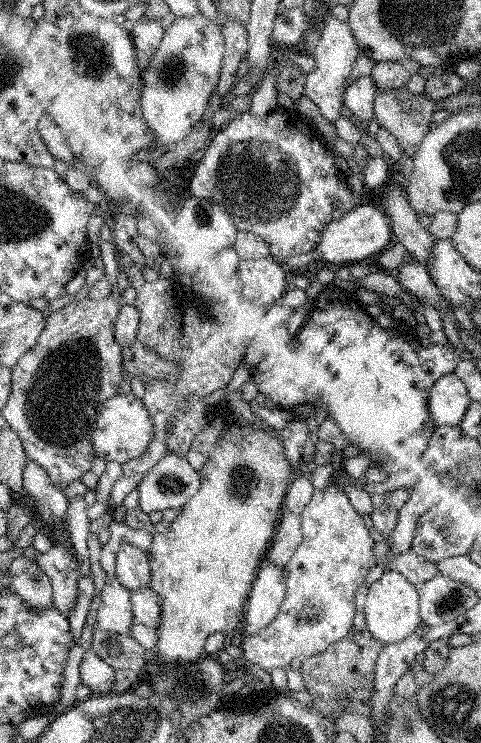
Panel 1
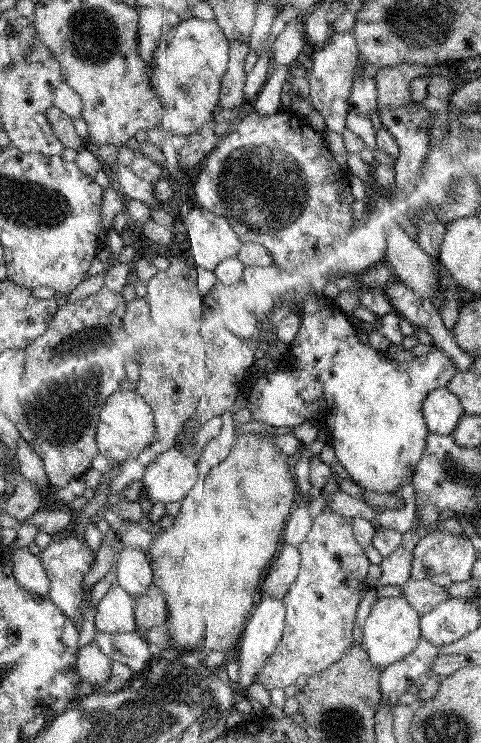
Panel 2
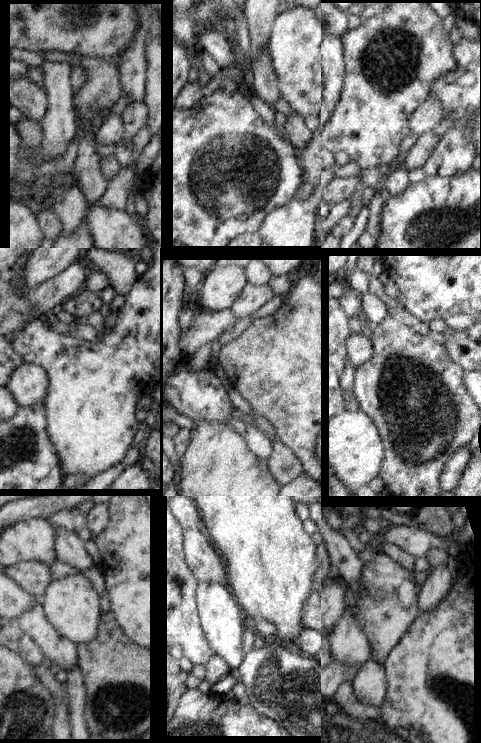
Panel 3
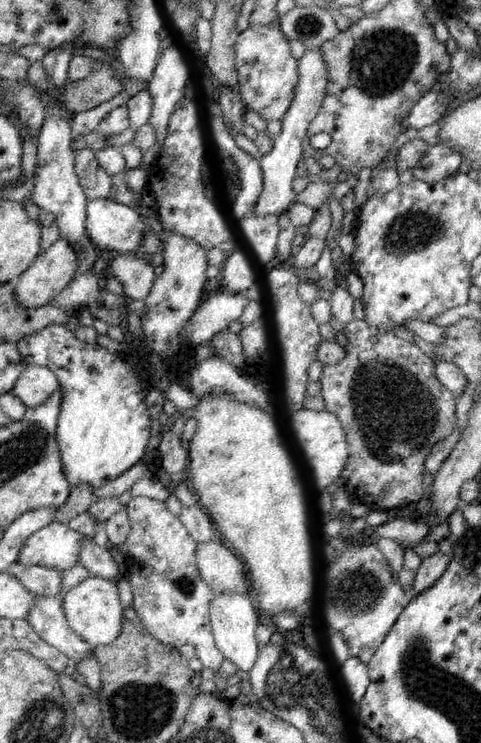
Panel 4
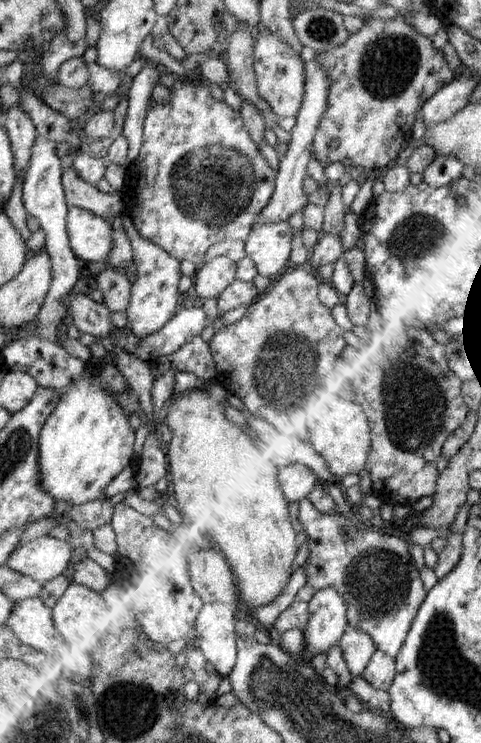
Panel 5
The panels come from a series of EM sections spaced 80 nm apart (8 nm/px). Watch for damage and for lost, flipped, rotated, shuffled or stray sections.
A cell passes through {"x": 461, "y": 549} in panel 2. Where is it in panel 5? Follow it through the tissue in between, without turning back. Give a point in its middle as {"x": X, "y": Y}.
{"x": 44, "y": 560}

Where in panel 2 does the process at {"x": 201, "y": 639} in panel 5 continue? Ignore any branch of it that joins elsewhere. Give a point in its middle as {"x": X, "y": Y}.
{"x": 262, "y": 631}

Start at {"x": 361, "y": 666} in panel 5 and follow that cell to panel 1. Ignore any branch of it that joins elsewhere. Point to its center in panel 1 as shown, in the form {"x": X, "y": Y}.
{"x": 114, "y": 616}

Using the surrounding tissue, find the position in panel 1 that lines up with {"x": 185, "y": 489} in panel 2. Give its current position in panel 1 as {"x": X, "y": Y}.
{"x": 187, "y": 495}

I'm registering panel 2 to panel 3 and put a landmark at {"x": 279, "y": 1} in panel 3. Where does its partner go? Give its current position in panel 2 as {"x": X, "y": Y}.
{"x": 220, "y": 15}

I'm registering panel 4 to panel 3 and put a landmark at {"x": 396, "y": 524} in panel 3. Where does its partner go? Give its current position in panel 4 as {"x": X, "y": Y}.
{"x": 388, "y": 517}

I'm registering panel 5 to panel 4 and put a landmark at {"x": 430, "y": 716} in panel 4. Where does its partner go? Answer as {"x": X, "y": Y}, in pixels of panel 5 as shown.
{"x": 456, "y": 706}

